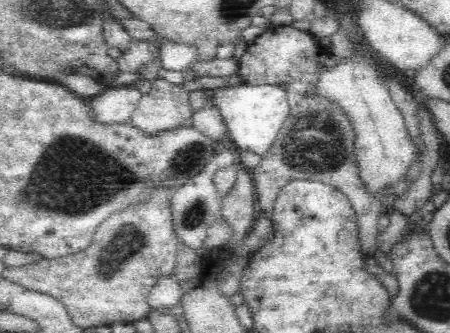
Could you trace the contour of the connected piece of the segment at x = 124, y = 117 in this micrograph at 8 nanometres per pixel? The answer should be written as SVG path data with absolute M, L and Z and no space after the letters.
M116 86L106 88L92 100L88 106L92 108L92 118L98 124L128 124L142 94L136 86Z

